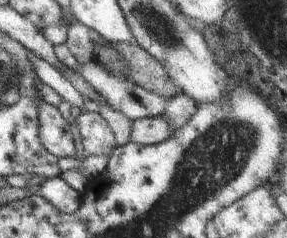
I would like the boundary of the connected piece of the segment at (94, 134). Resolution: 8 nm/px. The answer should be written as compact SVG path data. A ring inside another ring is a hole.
M85 111L75 118L79 124L85 156L110 156L116 147L115 135L107 121L99 114Z

